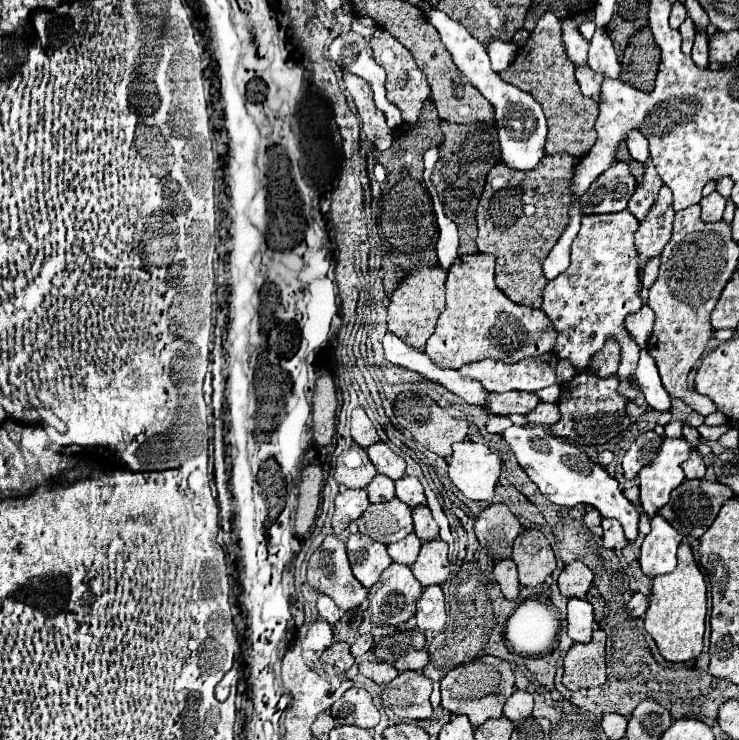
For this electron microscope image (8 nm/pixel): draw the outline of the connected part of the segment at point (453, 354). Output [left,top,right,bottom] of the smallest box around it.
[425,254,557,368]

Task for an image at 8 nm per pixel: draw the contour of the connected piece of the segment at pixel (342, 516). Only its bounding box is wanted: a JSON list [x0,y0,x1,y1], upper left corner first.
[331,488,369,534]

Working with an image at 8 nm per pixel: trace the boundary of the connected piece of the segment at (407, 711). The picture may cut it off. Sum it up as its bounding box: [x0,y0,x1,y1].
[383,670,433,720]

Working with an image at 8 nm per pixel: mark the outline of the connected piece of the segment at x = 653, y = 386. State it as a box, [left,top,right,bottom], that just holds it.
[635,348,672,412]

